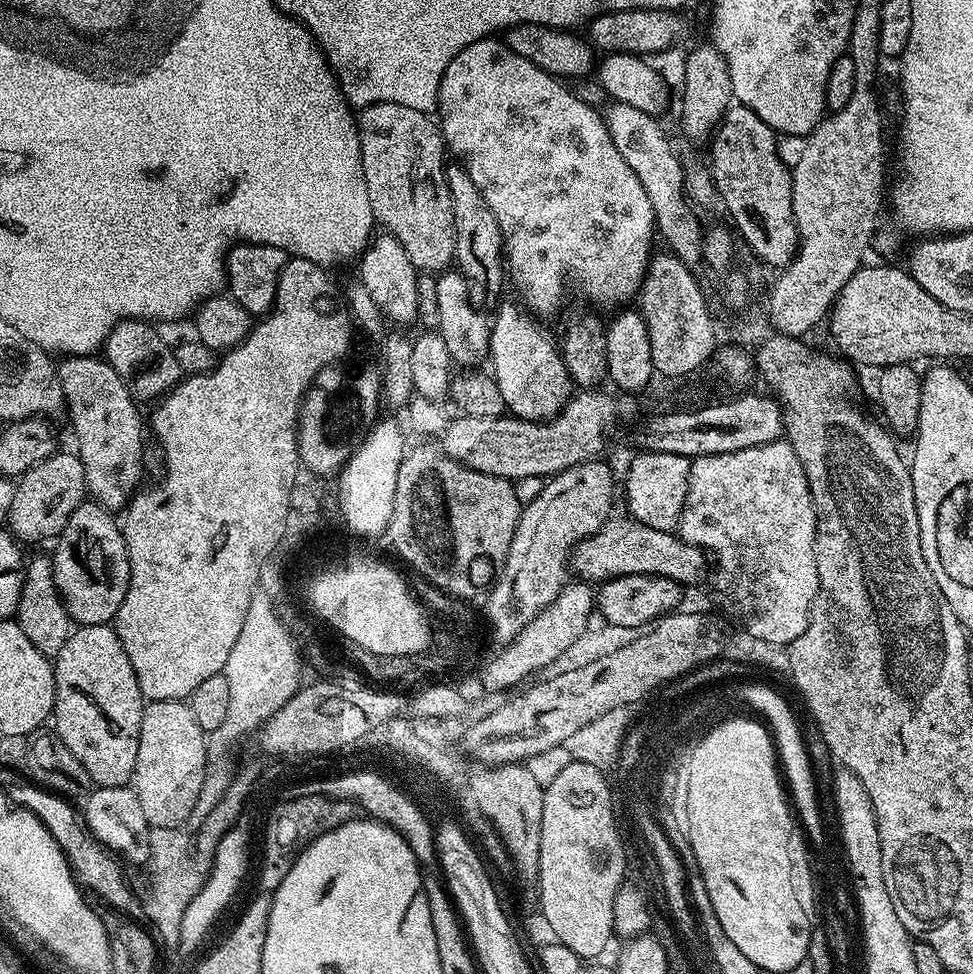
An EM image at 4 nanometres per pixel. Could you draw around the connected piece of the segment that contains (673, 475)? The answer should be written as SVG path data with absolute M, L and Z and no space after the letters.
M643 450L635 454L637 456L628 468L624 484L622 480L622 494L624 490L624 496L628 499L627 515L654 530L673 531L679 525L680 511L686 502L689 457Z

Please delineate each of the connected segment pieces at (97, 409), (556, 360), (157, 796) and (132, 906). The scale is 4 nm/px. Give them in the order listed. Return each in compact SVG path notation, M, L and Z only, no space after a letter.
M99 355L66 356L59 361L58 371L60 385L64 391L66 413L72 419L72 428L76 431L75 451L85 468L85 486L87 495L95 503L109 510L123 510L128 501L136 495L141 487L140 479L144 476L144 432L146 436L146 420L140 417L138 401L132 394L127 382L110 366L107 359Z
M501 303L495 309L496 317L491 317L490 372L496 377L502 402L511 415L519 420L547 422L555 419L572 399L574 383L557 341L552 341L551 334L540 325L543 323L527 307L516 304Z
M150 700L145 703L138 734L138 762L132 784L153 829L176 830L190 818L208 765L208 741L194 718L191 703L183 700Z
M27 784L25 788L20 788L20 800L28 800L24 806L28 811L31 812L36 808L33 814L46 826L46 830L50 830L54 842L58 842L62 854L68 859L68 867L71 868L72 875L75 876L81 889L89 893L92 891L98 899L108 903L107 907L111 911L119 912L121 916L128 917L131 921L140 922L145 919L141 897L132 891L125 865L92 835L81 813L77 809L75 812L68 805L71 803L65 797L53 794L39 786L34 792L28 792Z

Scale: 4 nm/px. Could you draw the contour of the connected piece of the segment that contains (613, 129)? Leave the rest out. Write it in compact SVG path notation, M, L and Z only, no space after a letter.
M609 103L603 113L606 126L610 130L610 138L614 138L614 146L618 146L618 154L626 158L630 170L638 174L638 182L646 186L646 194L650 194L650 206L654 206L656 232L669 244L673 255L689 266L696 266L702 260L704 232L700 228L700 220L695 216L693 205L684 195L684 170L681 161L676 161L676 152L664 133L664 128L657 117L642 113L633 106Z

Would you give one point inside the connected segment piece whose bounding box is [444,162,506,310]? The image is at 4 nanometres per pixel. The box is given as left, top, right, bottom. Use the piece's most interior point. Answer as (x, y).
(480, 257)

